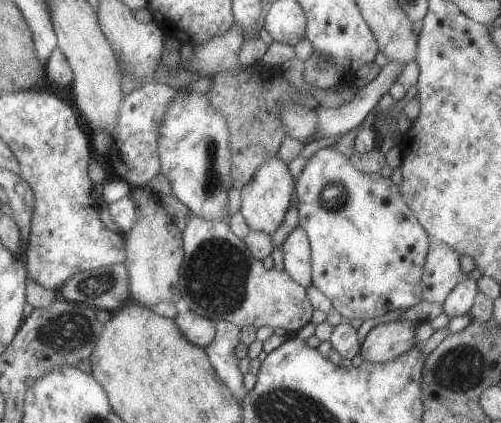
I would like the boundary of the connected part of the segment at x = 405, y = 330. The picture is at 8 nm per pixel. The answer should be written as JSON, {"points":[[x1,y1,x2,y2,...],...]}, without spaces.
{"points":[[394,320,373,326,360,344,360,357,365,362,393,362,417,345,415,330,420,321]]}

